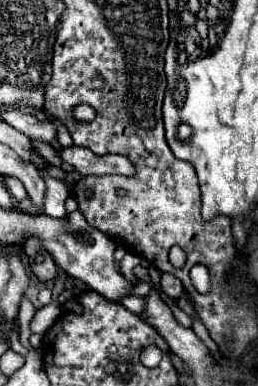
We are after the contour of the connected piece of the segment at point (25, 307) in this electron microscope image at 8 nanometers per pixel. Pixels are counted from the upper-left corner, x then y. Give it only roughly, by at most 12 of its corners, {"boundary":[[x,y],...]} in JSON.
{"boundary":[[24,297],[18,314],[20,342],[34,350],[29,342],[30,322],[36,313]]}

